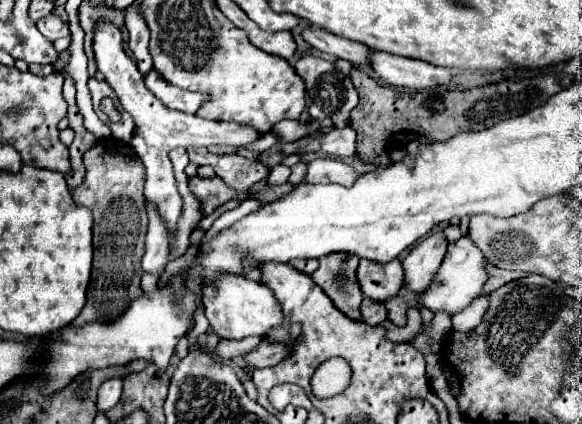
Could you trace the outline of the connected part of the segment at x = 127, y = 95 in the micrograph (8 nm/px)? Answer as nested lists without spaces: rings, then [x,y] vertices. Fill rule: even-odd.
[[[101,22],[95,30],[95,60],[99,66],[99,72],[105,74],[107,84],[115,90],[121,106],[133,116],[135,120],[135,134],[131,140],[133,150],[141,158],[145,172],[147,172],[147,182],[145,182],[145,198],[153,200],[157,204],[159,216],[165,220],[169,228],[169,240],[173,242],[175,238],[175,224],[181,216],[181,196],[175,186],[175,176],[171,161],[166,161],[169,150],[183,146],[183,148],[208,147],[209,144],[229,144],[235,148],[247,146],[255,140],[261,138],[261,134],[255,128],[249,128],[249,124],[237,124],[237,122],[211,122],[203,120],[195,114],[185,114],[177,110],[169,110],[163,106],[145,86],[141,72],[137,70],[135,62],[127,56],[123,50],[123,36],[117,26],[111,22]]]

